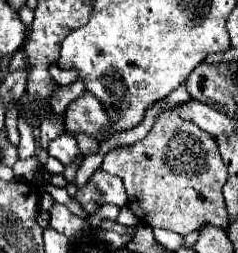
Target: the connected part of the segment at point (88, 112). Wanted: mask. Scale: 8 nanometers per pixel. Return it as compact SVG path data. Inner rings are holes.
M84 92L80 98L68 104L66 110L66 130L70 134L86 132L90 136L96 136L100 128L108 124L108 116L102 110L102 104L98 98L90 92Z

